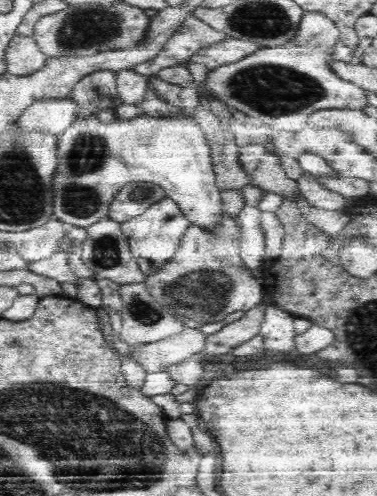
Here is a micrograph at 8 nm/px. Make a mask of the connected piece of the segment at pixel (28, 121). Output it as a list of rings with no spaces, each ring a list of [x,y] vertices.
[[[71,94],[61,98],[45,98],[35,101],[20,116],[20,126],[46,132],[63,132],[84,113],[80,104]]]

